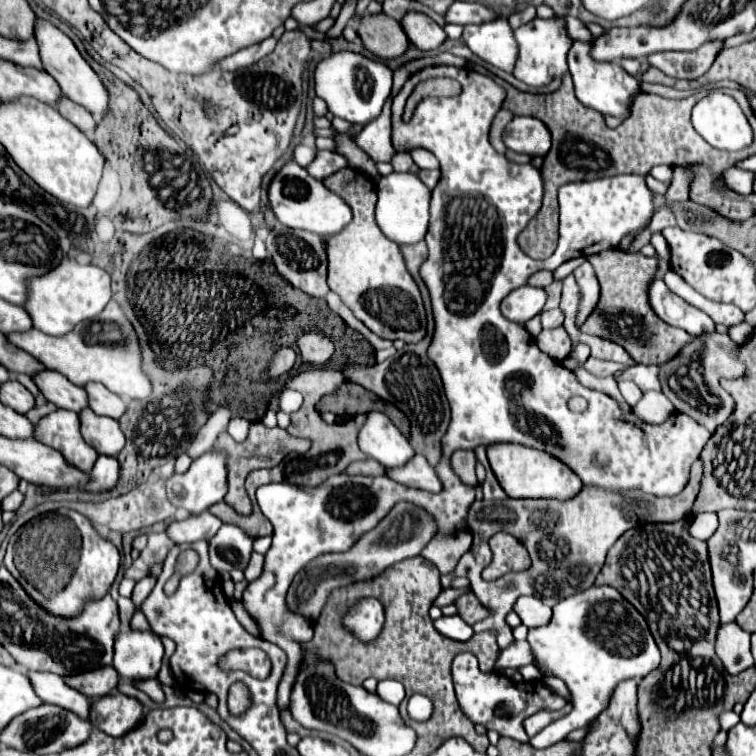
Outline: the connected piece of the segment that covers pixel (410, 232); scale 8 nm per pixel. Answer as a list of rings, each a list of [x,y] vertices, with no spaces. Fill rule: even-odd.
[[[391,173],[387,177],[381,177],[381,181],[376,186],[376,192],[378,199],[375,218],[379,223],[379,229],[399,245],[419,243],[427,233],[429,199],[431,199],[431,191],[421,183],[421,179],[411,173]]]

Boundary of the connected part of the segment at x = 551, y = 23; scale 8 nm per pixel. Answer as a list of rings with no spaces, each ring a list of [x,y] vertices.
[[[563,17],[533,19],[527,25],[515,29],[515,39],[519,43],[519,59],[515,63],[513,75],[523,83],[531,87],[541,87],[567,71],[567,53],[573,45],[573,39],[567,35],[567,25]]]

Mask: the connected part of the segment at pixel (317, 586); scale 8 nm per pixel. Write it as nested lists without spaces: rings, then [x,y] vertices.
[[[397,503],[393,507],[393,511],[387,513],[387,517],[383,521],[379,521],[371,531],[361,535],[359,541],[349,551],[323,553],[323,555],[315,557],[311,563],[307,563],[307,567],[303,567],[295,575],[295,579],[289,587],[289,609],[315,621],[319,617],[331,589],[343,587],[343,585],[349,585],[355,581],[371,579],[371,577],[383,573],[387,567],[399,563],[403,559],[419,555],[421,549],[429,543],[429,539],[433,535],[435,535],[435,523],[431,521],[431,517],[425,511],[421,511],[419,507],[415,507],[411,503]]]

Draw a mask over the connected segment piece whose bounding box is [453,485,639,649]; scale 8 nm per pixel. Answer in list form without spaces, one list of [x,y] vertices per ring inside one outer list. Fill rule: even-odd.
[[[583,485],[583,491],[579,491],[579,495],[575,499],[565,499],[565,501],[557,501],[557,499],[503,499],[503,501],[495,499],[495,501],[485,501],[483,499],[483,501],[475,501],[471,505],[467,521],[469,521],[469,527],[471,527],[471,533],[473,533],[473,545],[465,553],[463,561],[459,561],[453,575],[455,577],[467,577],[475,595],[479,597],[479,601],[485,607],[493,609],[493,615],[475,623],[473,631],[475,633],[495,631],[499,649],[505,649],[513,641],[513,635],[511,635],[511,627],[503,627],[503,621],[505,621],[505,615],[511,611],[511,607],[513,607],[513,603],[517,601],[519,595],[539,597],[545,605],[553,607],[553,605],[557,605],[557,601],[561,601],[569,595],[575,595],[575,593],[593,585],[597,573],[601,571],[605,563],[605,555],[607,555],[609,547],[627,529],[639,525],[639,491],[603,491],[603,487]],[[503,529],[507,533],[515,535],[527,547],[533,565],[531,565],[529,571],[507,573],[497,581],[483,581],[481,569],[492,559],[492,551],[487,541],[494,535],[495,531],[503,531]]]

